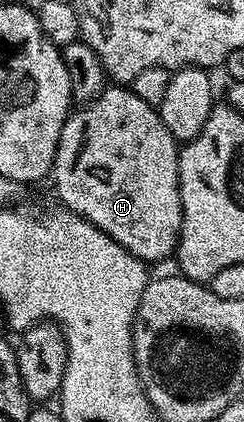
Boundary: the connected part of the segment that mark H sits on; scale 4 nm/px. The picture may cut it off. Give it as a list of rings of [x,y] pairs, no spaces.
[[[112,84],[96,101],[76,108],[63,125],[53,166],[58,200],[78,217],[93,223],[93,227],[105,231],[109,239],[121,243],[125,251],[137,255],[142,261],[163,261],[175,252],[183,218],[179,150],[175,137],[169,135],[165,123],[161,123],[156,106],[145,103],[145,99],[137,99],[130,88]]]

